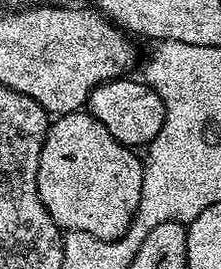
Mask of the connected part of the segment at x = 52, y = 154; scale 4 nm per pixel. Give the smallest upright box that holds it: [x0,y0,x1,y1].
[38,112,144,240]

